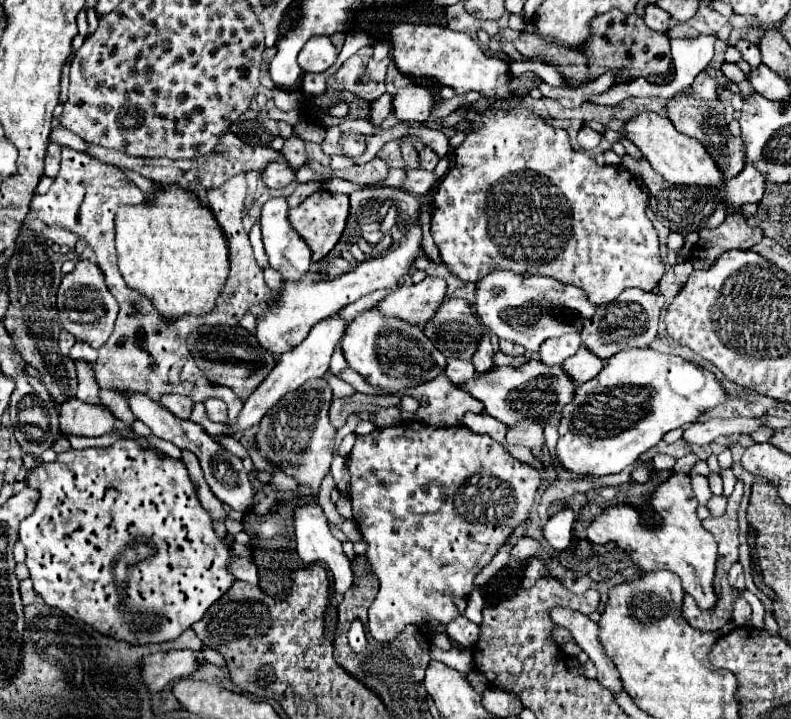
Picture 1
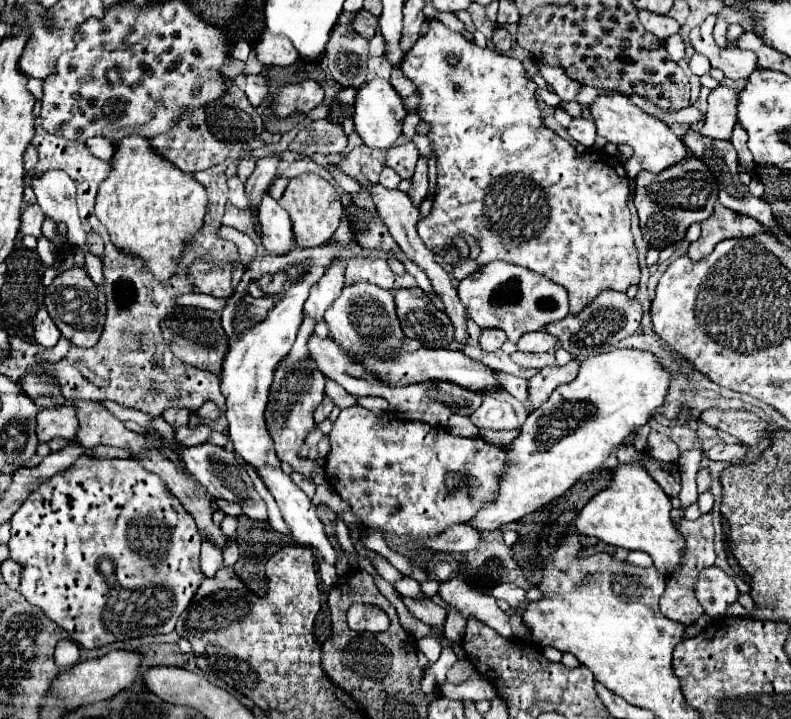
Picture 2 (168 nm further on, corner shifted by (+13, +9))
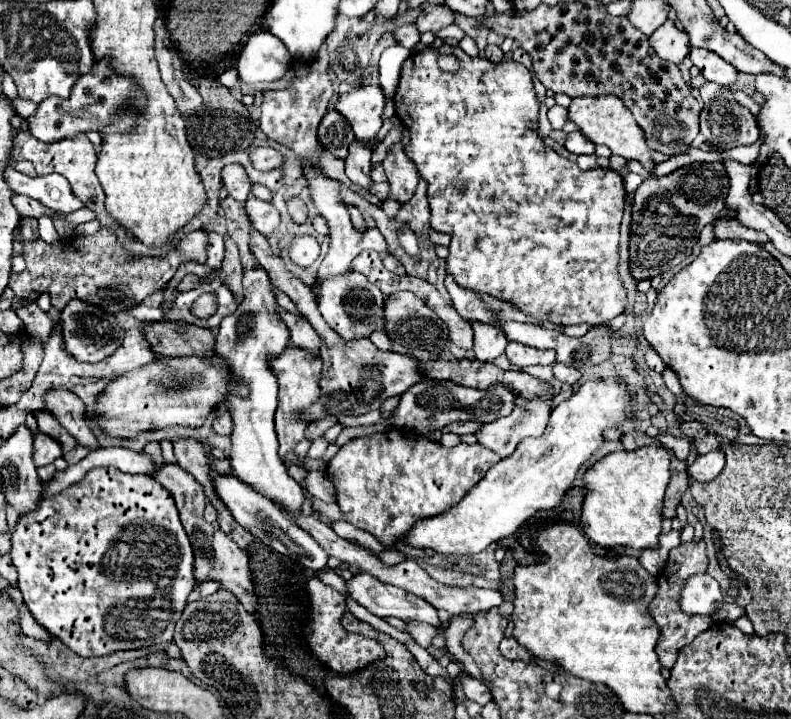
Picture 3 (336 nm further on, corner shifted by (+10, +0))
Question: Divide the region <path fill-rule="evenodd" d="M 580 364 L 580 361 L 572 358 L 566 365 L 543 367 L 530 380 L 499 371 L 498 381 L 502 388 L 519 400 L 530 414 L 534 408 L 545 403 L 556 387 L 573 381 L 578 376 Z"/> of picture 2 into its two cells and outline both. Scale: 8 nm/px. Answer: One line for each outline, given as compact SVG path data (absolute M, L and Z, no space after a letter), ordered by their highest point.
M572 358L566 365L551 365L543 367L528 380L528 398L533 408L539 407L550 397L556 387L573 381L578 376L580 361Z
M500 372L498 373L498 381L504 390L507 390L508 393L519 400L524 407L526 408L526 412L528 414L532 413L534 410L533 406L531 405L531 401L528 398L528 390L527 390L527 383L528 380L516 377L516 375L511 375L509 373Z

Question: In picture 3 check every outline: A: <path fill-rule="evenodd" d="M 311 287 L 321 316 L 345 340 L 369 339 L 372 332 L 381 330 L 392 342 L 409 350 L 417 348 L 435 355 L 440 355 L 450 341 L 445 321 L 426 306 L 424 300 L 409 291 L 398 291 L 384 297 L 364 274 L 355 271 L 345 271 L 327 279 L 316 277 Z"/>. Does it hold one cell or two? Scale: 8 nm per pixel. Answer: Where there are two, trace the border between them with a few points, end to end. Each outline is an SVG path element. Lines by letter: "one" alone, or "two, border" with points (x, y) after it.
A: two, border (384, 297), (383, 314), (384, 330)

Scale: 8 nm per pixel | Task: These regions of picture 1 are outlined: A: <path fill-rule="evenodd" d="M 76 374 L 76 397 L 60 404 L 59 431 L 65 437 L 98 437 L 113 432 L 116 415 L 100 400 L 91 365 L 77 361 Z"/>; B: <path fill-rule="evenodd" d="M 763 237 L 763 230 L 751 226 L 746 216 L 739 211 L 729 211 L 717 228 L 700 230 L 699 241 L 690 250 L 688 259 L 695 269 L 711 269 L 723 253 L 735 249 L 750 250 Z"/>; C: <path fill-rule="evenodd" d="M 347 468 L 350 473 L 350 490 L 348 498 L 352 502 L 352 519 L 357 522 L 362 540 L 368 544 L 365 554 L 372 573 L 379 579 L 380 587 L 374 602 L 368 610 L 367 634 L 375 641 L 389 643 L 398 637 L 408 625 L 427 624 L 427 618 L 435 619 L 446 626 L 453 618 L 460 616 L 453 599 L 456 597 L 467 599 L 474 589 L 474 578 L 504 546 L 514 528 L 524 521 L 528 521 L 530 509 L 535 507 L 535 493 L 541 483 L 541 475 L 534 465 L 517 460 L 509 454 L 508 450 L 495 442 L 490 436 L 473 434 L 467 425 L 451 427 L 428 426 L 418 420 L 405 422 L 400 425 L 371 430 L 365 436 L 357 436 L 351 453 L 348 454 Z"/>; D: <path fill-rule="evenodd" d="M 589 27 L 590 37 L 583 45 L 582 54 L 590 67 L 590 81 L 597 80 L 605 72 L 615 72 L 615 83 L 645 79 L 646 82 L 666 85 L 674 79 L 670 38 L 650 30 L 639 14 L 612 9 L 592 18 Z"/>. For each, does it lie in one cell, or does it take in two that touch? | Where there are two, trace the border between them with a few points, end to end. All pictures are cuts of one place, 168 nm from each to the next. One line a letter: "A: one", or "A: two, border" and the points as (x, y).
A: two, border (75, 397), (86, 403), (105, 407)
B: one
C: one
D: one

